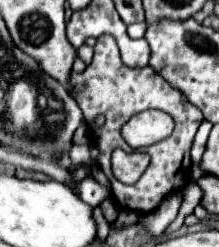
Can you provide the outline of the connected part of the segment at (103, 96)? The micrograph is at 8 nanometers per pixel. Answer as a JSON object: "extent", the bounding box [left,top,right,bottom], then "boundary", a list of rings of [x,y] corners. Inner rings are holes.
{"extent":[67,36,203,214],"boundary":[[[99,36],[97,38],[93,62],[87,66],[87,70],[83,74],[71,72],[69,84],[71,84],[71,88],[67,88],[67,90],[71,92],[71,96],[75,98],[79,108],[83,110],[85,122],[91,130],[91,140],[93,140],[93,144],[97,144],[97,150],[99,150],[97,164],[105,172],[105,176],[109,178],[113,198],[121,208],[149,214],[159,206],[159,202],[169,192],[181,190],[189,182],[189,150],[191,150],[193,138],[195,138],[195,134],[203,122],[203,114],[199,108],[189,104],[189,100],[185,100],[181,90],[169,86],[167,80],[149,66],[147,68],[125,66],[121,62],[119,48],[117,48],[117,42],[113,40],[113,36]],[[149,108],[167,112],[173,118],[175,128],[173,128],[171,136],[167,136],[165,140],[151,144],[151,146],[145,146],[145,148],[139,148],[139,152],[147,152],[151,156],[151,162],[149,162],[147,170],[143,172],[143,176],[139,178],[139,182],[127,186],[127,184],[121,184],[119,180],[115,180],[115,176],[111,174],[111,162],[109,162],[111,152],[117,146],[131,152],[127,142],[123,142],[119,130],[133,114],[139,114],[139,112],[149,110]],[[97,116],[105,116],[103,126],[95,124]]]}

